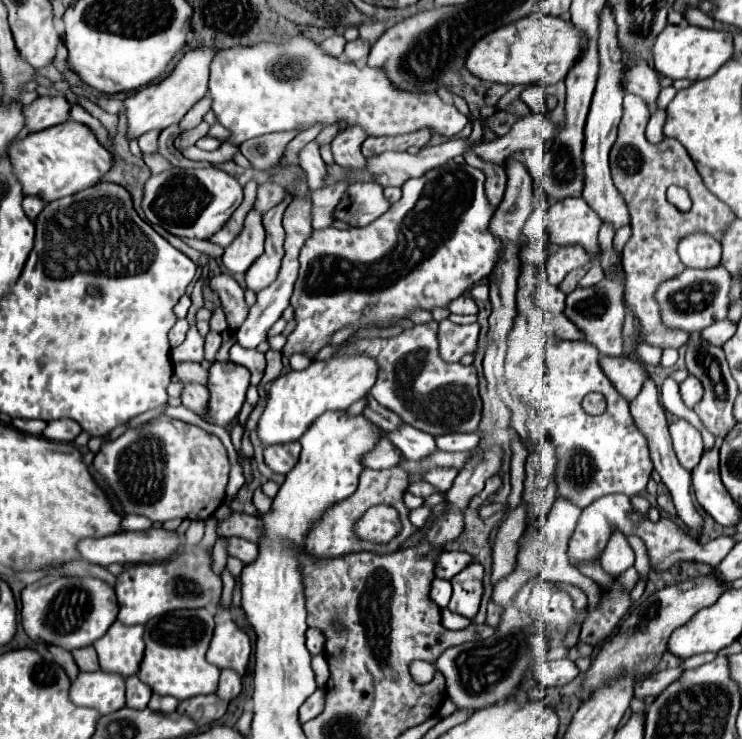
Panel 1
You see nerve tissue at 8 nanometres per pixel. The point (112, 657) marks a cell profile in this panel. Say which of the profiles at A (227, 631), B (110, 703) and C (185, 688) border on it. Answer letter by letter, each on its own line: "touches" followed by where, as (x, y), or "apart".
A: apart
B: touches (113, 672)
C: touches (144, 649)

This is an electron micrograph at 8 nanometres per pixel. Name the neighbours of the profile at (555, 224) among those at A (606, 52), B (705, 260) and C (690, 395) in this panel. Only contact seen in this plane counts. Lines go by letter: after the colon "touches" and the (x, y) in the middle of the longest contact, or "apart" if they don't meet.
A: touches (591, 207)
B: apart
C: apart

